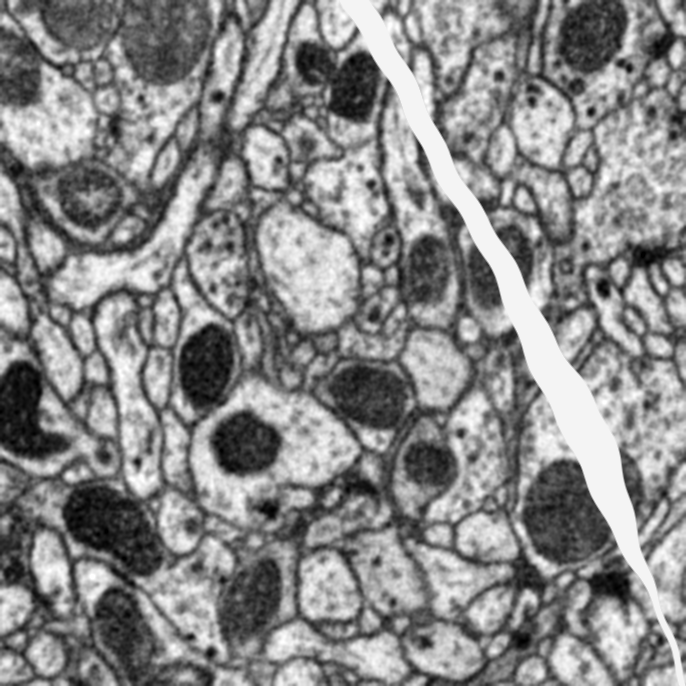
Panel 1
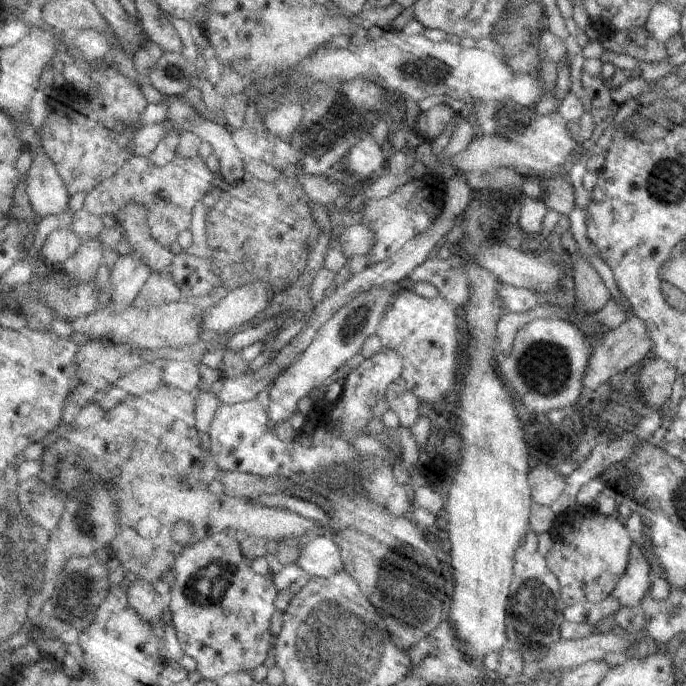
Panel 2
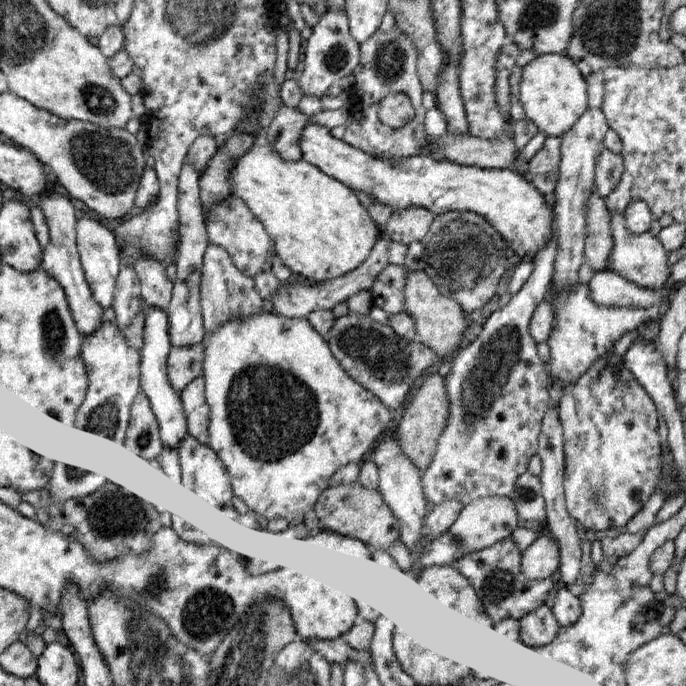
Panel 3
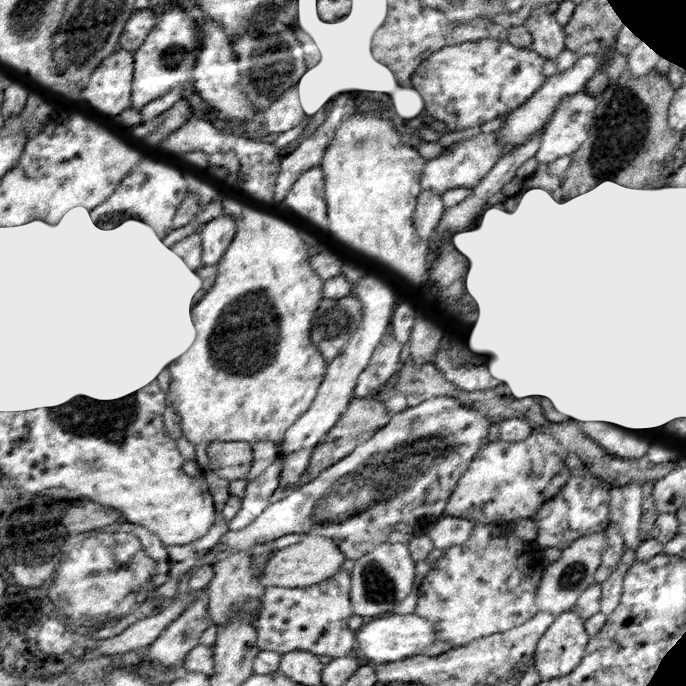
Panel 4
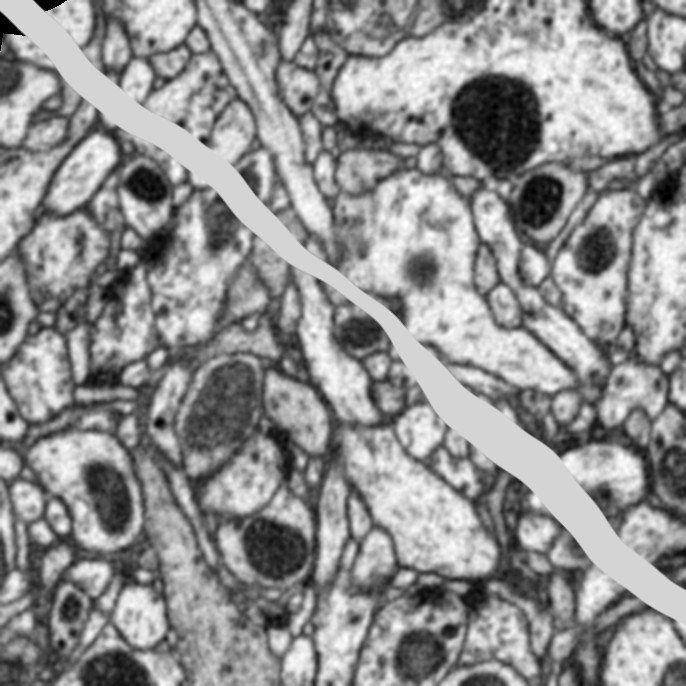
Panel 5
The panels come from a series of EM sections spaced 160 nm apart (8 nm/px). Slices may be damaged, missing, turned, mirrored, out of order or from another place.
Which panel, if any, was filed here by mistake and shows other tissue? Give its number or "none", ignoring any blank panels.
2

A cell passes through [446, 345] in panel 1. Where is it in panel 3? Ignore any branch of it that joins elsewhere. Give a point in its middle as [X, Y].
[440, 322]

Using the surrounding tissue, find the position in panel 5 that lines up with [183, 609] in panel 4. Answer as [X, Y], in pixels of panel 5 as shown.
[297, 19]

